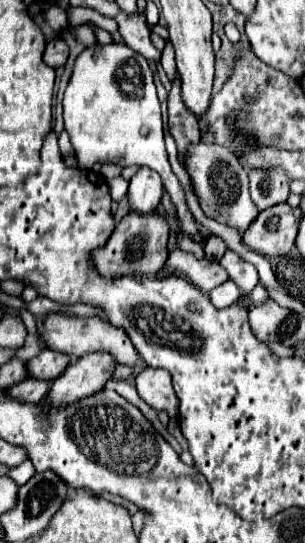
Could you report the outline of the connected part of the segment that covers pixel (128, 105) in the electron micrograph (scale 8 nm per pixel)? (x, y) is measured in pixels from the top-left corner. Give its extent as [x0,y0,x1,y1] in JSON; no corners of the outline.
[63,41,203,241]

